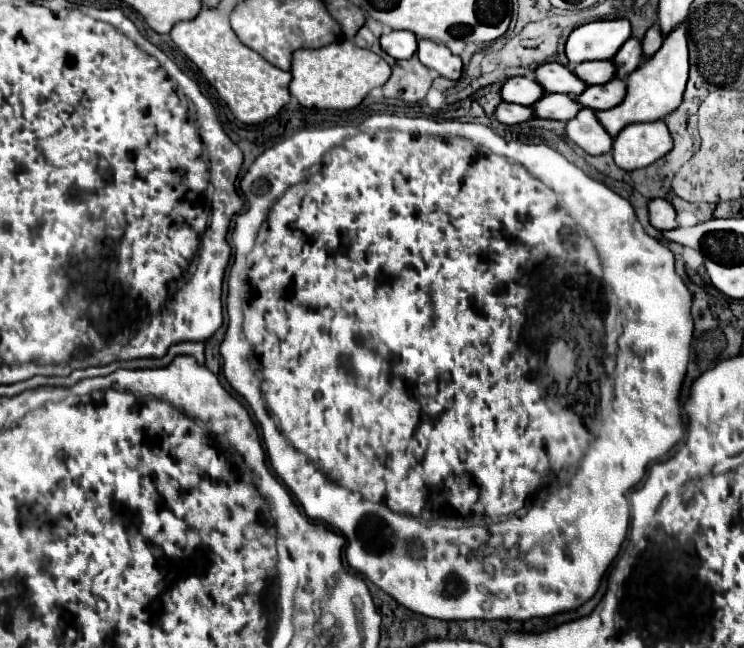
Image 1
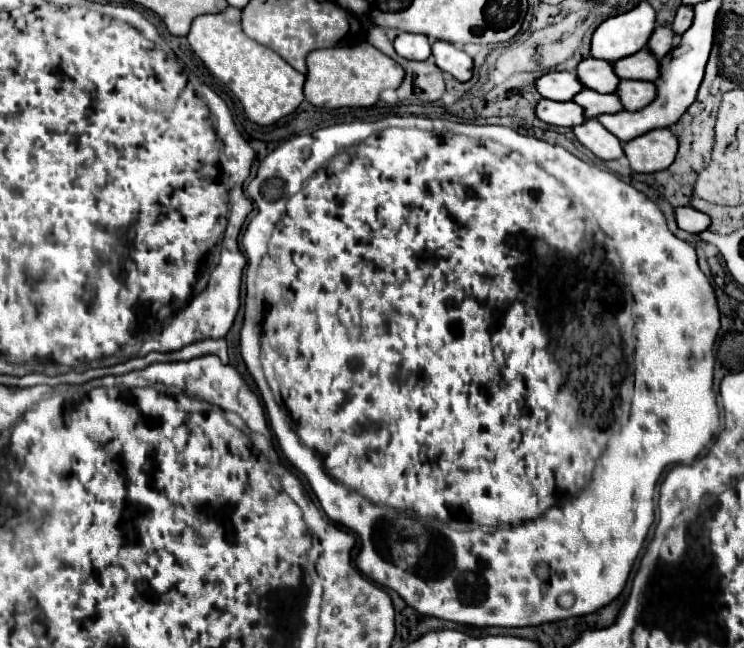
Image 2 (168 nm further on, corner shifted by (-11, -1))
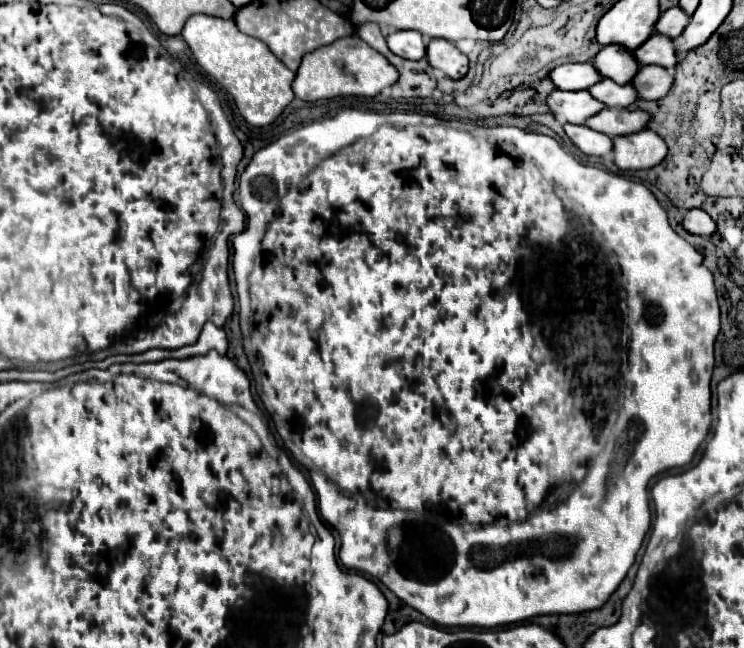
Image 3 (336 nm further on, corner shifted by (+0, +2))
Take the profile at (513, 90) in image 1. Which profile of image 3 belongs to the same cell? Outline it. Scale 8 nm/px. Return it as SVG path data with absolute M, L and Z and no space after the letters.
M590 62L582 64L562 64L550 70L550 80L558 90L586 90L600 80L600 74Z

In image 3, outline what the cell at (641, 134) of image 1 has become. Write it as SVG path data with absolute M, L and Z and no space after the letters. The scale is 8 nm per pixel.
M650 128L614 138L614 156L616 166L620 170L642 170L642 168L628 168L628 166L656 166L666 156L666 142L652 132Z

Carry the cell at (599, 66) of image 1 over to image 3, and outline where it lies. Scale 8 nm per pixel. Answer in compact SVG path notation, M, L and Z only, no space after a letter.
M652 34L644 46L640 46L632 52L632 56L636 56L636 62L640 66L656 64L656 66L662 66L668 70L674 70L674 66L676 66L674 42L660 34Z

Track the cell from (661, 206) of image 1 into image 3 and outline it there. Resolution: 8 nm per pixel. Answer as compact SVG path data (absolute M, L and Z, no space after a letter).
M692 208L684 214L682 226L690 234L698 234L698 236L710 236L716 230L714 220L704 210L698 210L698 208Z

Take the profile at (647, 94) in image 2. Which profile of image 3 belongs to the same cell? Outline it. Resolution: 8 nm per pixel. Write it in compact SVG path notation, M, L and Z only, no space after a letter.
M642 66L636 72L634 80L630 80L640 96L640 100L658 100L668 94L672 86L672 76L666 68L660 66Z

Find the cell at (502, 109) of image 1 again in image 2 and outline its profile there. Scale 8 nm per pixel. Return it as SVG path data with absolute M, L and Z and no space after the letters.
M543 99L537 105L537 117L549 125L563 125L563 127L577 127L585 123L583 107L573 101Z

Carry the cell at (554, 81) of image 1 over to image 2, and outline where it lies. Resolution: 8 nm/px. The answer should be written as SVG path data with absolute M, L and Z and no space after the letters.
M587 57L579 63L577 75L587 89L595 89L599 93L615 93L621 79L615 75L613 61Z

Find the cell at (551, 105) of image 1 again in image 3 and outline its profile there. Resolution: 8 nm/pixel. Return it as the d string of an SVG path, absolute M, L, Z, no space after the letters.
M600 80L600 84L594 84L592 88L588 88L588 92L592 92L592 96L596 96L596 100L600 100L606 106L626 108L632 102L636 102L636 90L632 88L632 84L620 86L612 80Z

